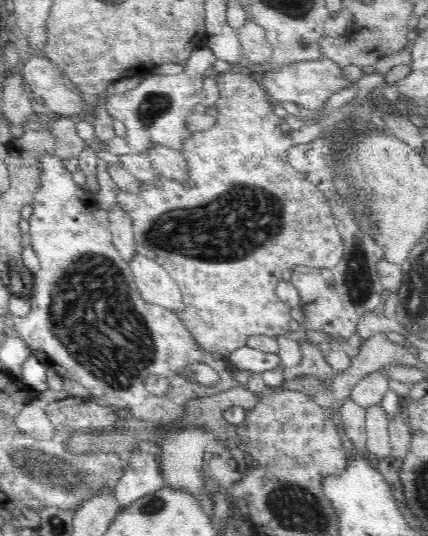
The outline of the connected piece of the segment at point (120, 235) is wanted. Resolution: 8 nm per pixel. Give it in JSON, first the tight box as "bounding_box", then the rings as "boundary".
{"bounding_box":[108,204,137,262],"boundary":[[[117,204],[112,209],[108,212],[112,242],[117,246],[121,258],[125,258],[125,262],[131,262],[137,248],[131,219]]]}

